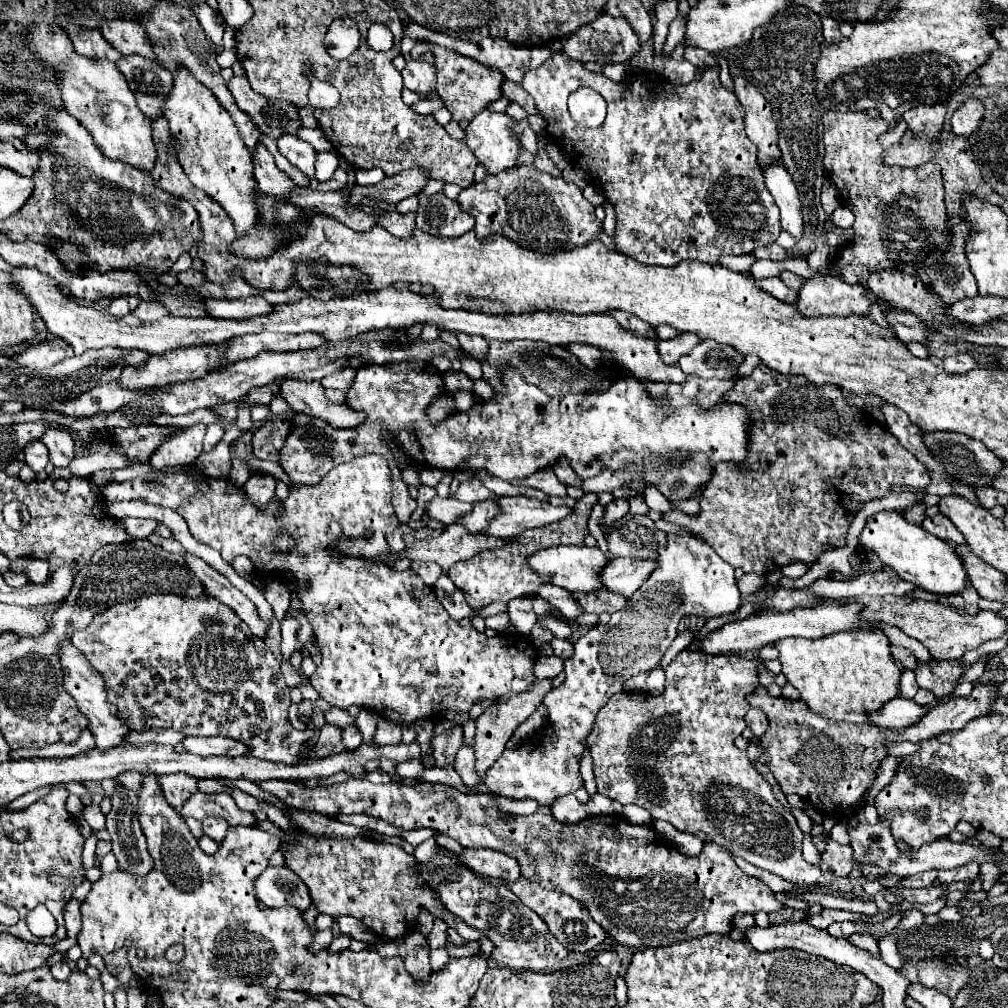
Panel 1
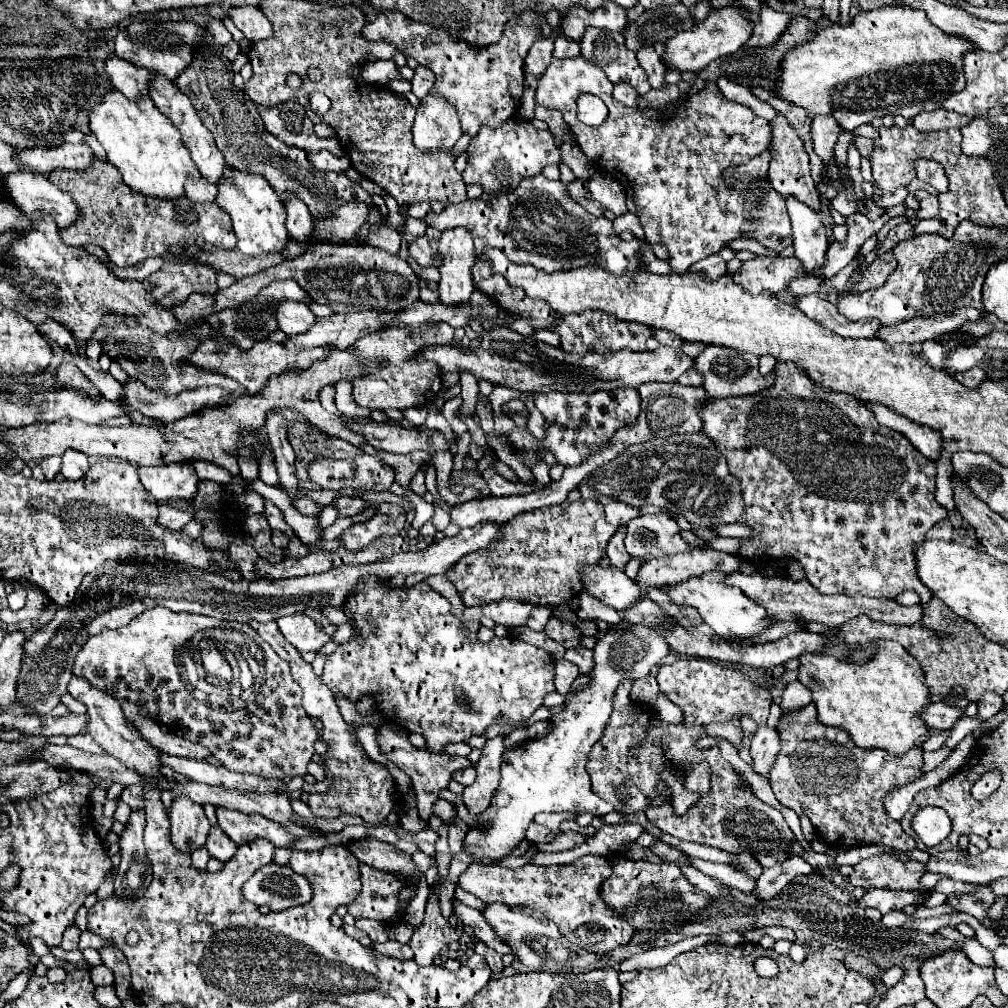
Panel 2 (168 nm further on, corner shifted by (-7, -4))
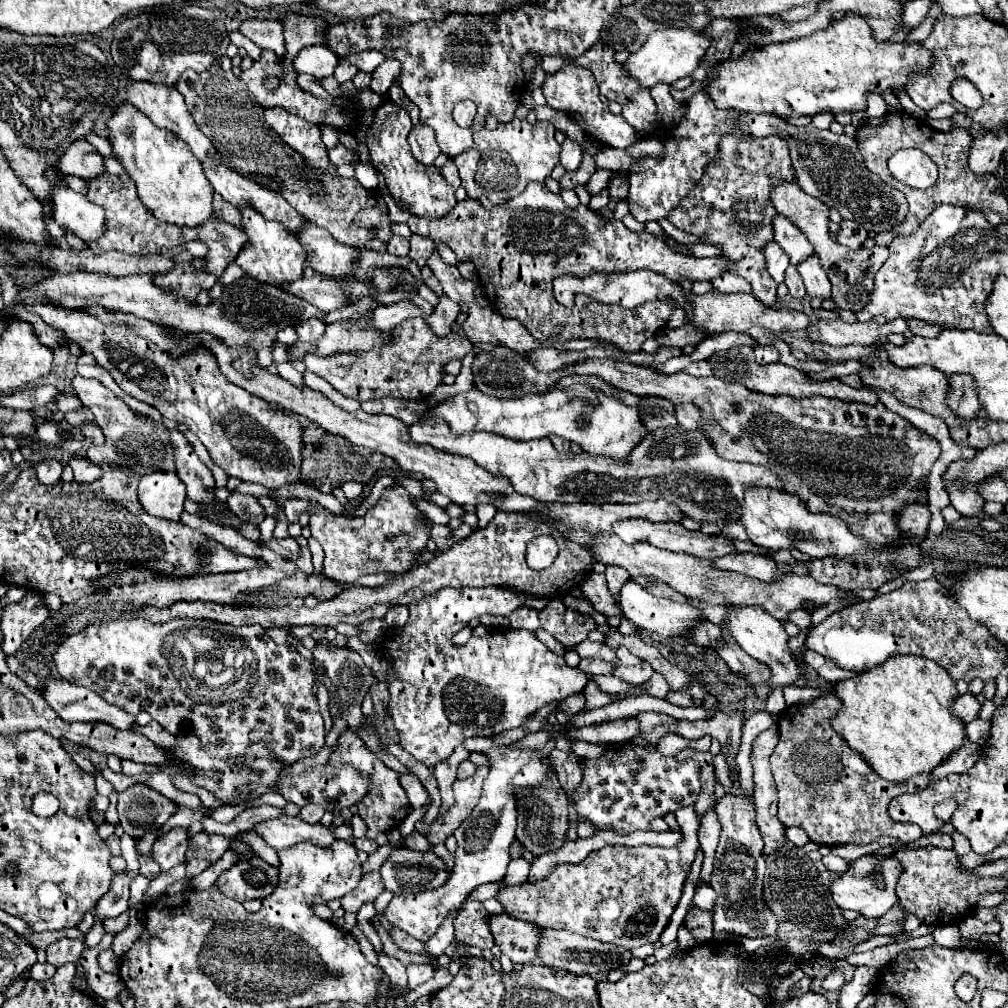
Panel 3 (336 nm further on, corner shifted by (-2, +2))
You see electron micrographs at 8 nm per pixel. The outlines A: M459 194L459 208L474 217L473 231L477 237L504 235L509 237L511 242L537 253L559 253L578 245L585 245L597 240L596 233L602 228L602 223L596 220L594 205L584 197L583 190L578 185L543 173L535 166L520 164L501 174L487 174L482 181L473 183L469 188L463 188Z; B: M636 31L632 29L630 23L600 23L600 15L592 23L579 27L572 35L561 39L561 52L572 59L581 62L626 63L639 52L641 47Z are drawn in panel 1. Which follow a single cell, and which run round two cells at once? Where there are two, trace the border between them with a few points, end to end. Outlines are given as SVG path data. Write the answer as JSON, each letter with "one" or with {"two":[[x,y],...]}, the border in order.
{"A":"one","B":"one"}

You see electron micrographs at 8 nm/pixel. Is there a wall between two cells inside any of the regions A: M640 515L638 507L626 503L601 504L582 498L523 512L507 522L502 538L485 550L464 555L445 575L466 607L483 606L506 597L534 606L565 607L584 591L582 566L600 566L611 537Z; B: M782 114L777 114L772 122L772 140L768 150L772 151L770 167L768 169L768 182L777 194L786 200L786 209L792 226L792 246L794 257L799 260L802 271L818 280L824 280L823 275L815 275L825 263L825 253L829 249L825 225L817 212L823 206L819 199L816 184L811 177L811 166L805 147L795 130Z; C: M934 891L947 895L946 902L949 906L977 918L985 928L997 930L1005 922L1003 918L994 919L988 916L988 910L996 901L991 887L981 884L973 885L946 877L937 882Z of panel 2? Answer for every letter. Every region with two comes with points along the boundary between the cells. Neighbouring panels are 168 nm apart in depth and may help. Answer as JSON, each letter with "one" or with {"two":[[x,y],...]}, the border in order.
{"A":"one","B":{"two":[[786,200],[789,196],[792,196],[800,202],[804,202],[816,212]]},"C":{"two":[[975,885],[975,888],[966,895],[951,894],[947,898]]}}

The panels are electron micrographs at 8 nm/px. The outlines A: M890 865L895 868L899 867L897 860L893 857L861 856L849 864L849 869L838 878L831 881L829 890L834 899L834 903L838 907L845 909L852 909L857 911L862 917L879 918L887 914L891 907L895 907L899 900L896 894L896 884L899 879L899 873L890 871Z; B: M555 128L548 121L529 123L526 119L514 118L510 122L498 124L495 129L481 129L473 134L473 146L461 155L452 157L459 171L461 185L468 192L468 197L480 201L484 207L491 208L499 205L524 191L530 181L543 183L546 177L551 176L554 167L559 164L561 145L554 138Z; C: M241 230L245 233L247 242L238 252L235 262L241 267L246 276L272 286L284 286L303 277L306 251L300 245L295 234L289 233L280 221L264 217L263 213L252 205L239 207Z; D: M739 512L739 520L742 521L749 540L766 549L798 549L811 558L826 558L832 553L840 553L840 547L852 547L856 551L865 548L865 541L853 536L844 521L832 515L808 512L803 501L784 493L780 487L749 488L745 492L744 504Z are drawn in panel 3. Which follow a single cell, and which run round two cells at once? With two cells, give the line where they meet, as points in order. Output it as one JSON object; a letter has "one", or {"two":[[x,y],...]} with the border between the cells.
{"A":"one","B":"one","C":"one","D":"one"}

